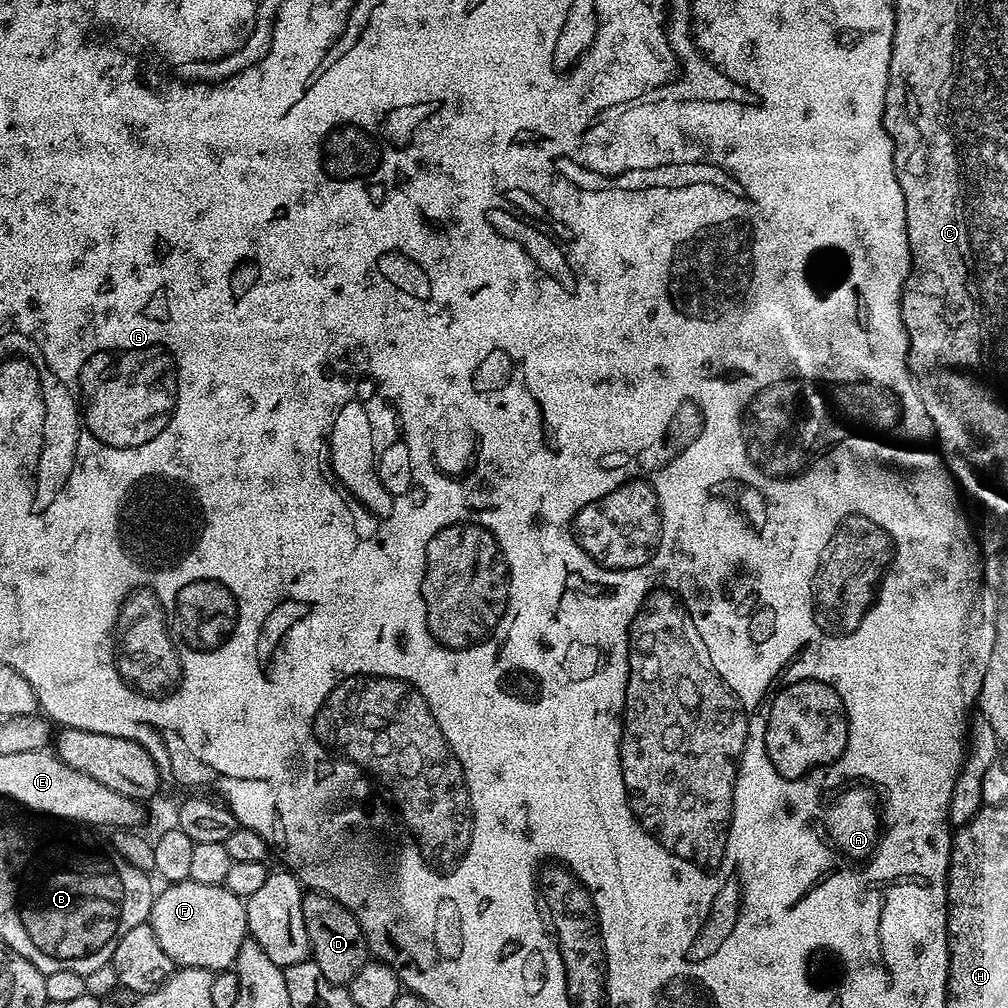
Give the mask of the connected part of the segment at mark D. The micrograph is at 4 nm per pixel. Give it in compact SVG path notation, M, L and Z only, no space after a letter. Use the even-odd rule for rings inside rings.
M309 891L305 895L302 919L306 922L306 938L312 963L322 970L322 974L326 974L330 982L346 986L370 959L362 926L358 926L358 920L350 910L346 910L346 906L342 906L342 902L330 898L324 892Z

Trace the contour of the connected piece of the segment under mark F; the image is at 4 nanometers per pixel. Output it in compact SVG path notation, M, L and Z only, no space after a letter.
M189 879L177 884L168 884L161 892L159 889L155 893L152 902L150 923L154 930L154 938L158 938L162 950L166 950L166 958L170 958L173 965L181 968L201 968L213 974L227 972L235 965L242 942L249 939L248 919L244 905L245 901L230 894L230 890L223 884L205 886L203 882Z

